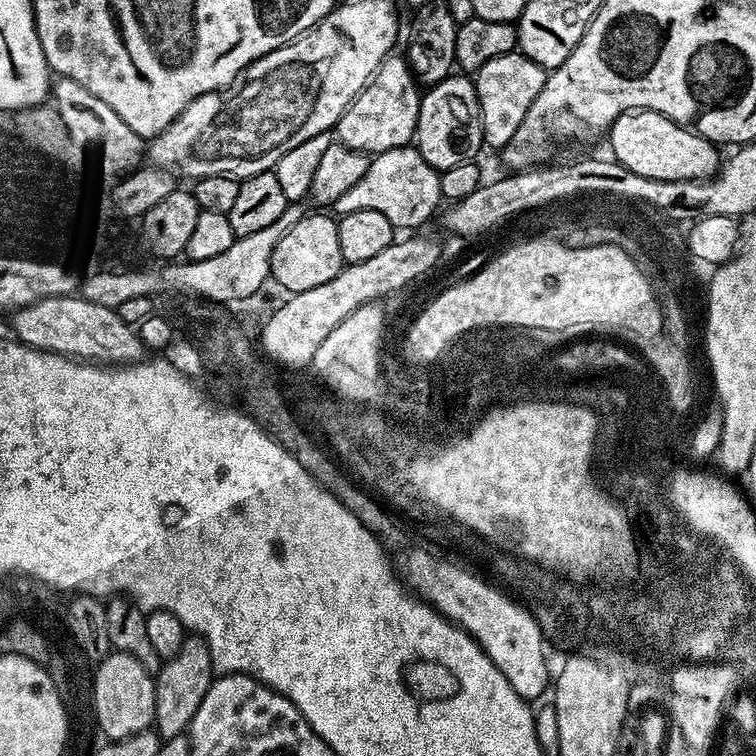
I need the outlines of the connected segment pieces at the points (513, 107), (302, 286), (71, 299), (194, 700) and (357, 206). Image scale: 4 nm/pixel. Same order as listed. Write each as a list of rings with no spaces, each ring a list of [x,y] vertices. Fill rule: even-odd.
[[[519,50],[490,58],[486,66],[474,73],[484,142],[489,149],[492,147],[502,150],[510,142],[510,138],[514,138],[514,130],[522,126],[522,118],[526,118],[526,110],[530,110],[530,102],[538,98],[545,79],[546,70],[526,58]]]
[[[306,214],[284,235],[278,242],[278,246],[274,246],[271,279],[273,281],[277,280],[285,288],[285,293],[291,294],[302,290],[314,290],[314,286],[322,286],[322,282],[330,282],[330,278],[337,276],[340,273],[340,269],[345,267],[345,262],[342,258],[342,246],[338,246],[336,225],[337,221],[335,219],[331,220],[328,216]]]
[[[79,294],[51,296],[34,302],[11,313],[11,335],[29,348],[40,348],[43,352],[57,352],[67,356],[95,362],[101,366],[119,366],[143,361],[146,349],[137,329],[122,319],[119,311],[98,306]]]
[[[195,634],[185,635],[182,650],[174,654],[174,658],[163,661],[159,672],[154,676],[154,731],[161,741],[175,736],[183,736],[192,727],[194,714],[198,714],[198,706],[202,706],[202,698],[206,698],[206,690],[210,690],[214,679],[210,646]]]
[[[405,146],[375,153],[371,157],[364,177],[354,186],[350,186],[350,190],[346,190],[346,194],[342,194],[342,198],[336,200],[334,208],[340,214],[353,212],[354,210],[378,210],[382,214],[386,214],[386,218],[390,218],[393,229],[412,228],[408,230],[416,230],[419,229],[416,228],[419,224],[424,224],[431,218],[432,211],[439,204],[442,204],[440,172],[430,167],[426,162],[426,158],[422,158],[422,154],[416,151],[415,147]]]

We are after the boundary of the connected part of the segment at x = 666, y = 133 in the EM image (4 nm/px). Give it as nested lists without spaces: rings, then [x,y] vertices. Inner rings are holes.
[[[632,108],[612,124],[611,155],[622,166],[634,174],[659,180],[706,180],[716,175],[721,163],[717,145],[693,132],[687,126],[675,124],[657,112],[646,112],[643,108]]]

